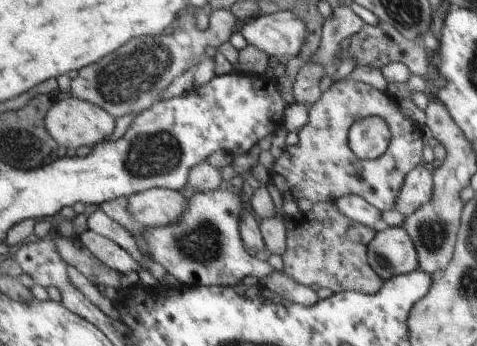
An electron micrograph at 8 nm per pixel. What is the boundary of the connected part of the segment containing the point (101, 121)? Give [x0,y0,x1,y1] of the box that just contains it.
[47,96,116,149]

